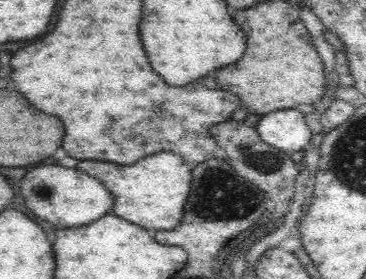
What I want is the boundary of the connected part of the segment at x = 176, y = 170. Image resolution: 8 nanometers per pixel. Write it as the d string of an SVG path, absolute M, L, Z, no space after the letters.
M172 151L146 155L128 166L102 160L78 161L80 171L98 179L114 196L111 213L149 232L170 231L178 227L190 194L193 167L193 164Z

